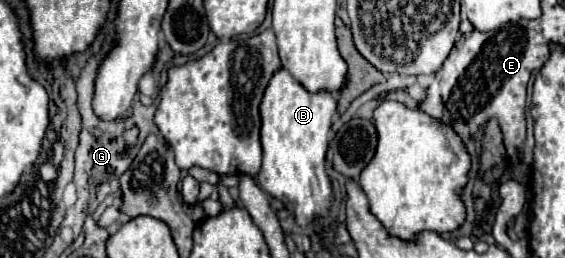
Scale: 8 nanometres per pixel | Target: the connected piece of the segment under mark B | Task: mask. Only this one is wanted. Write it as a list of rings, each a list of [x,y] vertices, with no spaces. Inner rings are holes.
[[[280,69],[270,79],[262,97],[262,169],[258,173],[258,185],[270,197],[284,201],[284,207],[296,215],[298,225],[308,225],[314,217],[326,217],[332,205],[332,179],[326,173],[324,159],[328,149],[328,133],[332,127],[332,115],[336,111],[336,99],[328,91],[306,91],[286,69]]]

